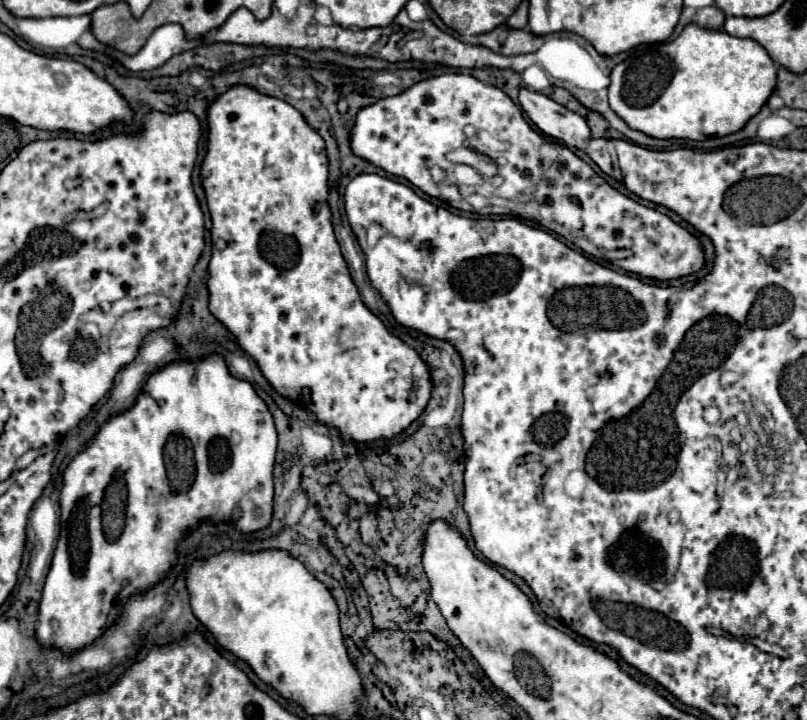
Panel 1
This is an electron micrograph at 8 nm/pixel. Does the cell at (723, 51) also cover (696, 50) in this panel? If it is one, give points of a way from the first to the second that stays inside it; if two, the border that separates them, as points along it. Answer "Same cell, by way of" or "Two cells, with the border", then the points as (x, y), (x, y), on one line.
Same cell, by way of (709, 57)

